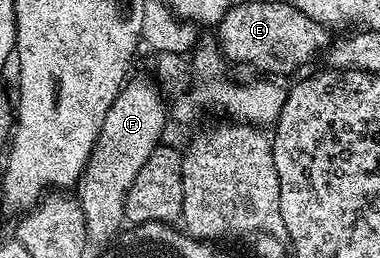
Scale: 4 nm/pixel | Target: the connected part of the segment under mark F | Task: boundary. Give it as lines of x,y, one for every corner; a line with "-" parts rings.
131,78
124,84
117,94
113,106
105,114
105,122
101,122
101,134
97,134
97,142
89,154
87,168
83,175
79,177
77,203
85,214
87,234
92,241
110,241
124,227
123,203
127,197
129,186
133,186
141,166
145,166
145,162
149,162
149,158
156,155
158,148
155,147
158,146
159,139
163,136
163,127
169,124
168,105
166,103
163,105
163,96
158,92
160,89
150,79
148,80

